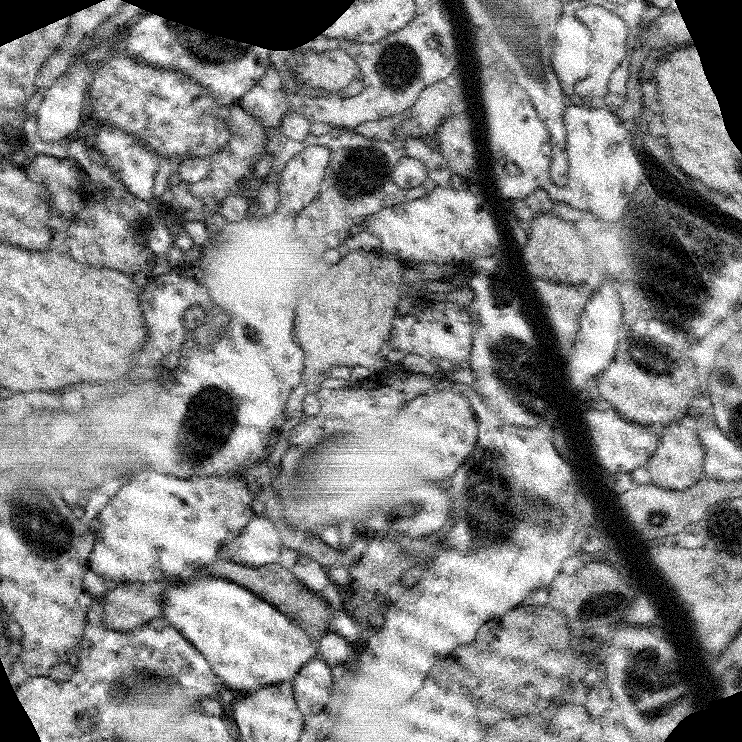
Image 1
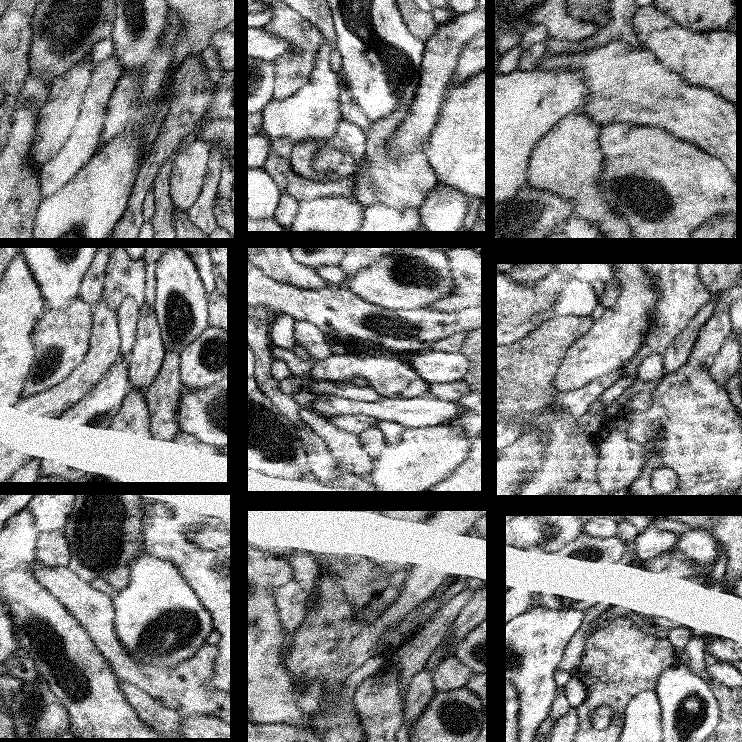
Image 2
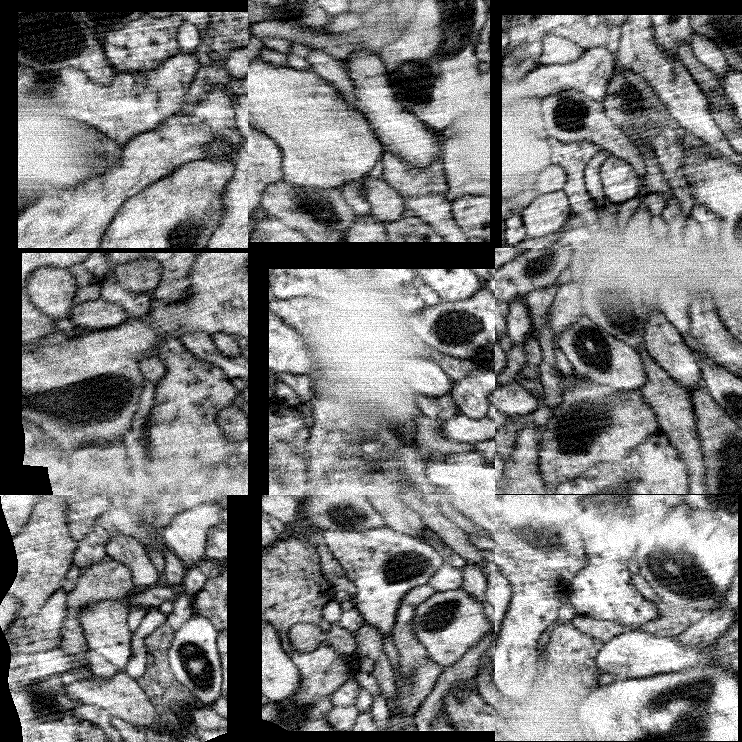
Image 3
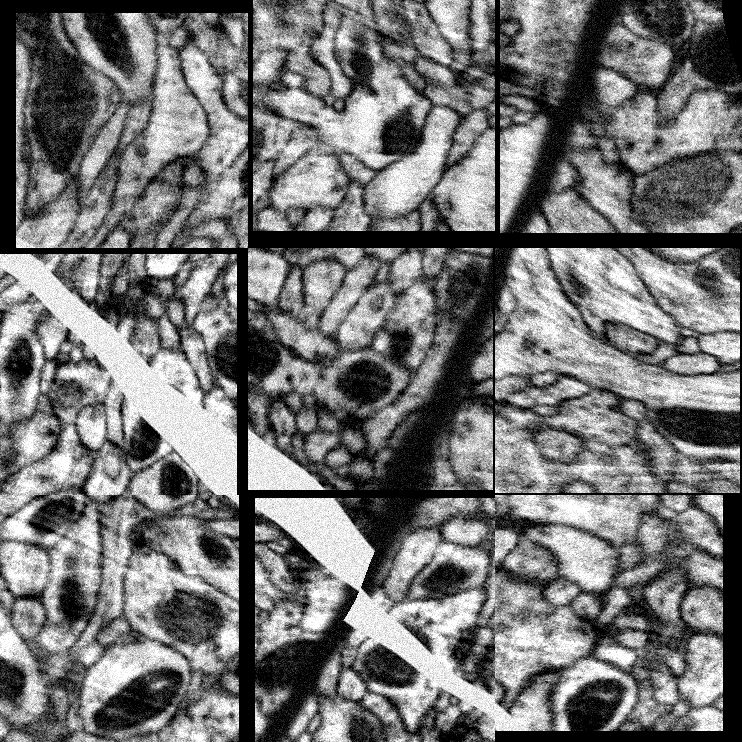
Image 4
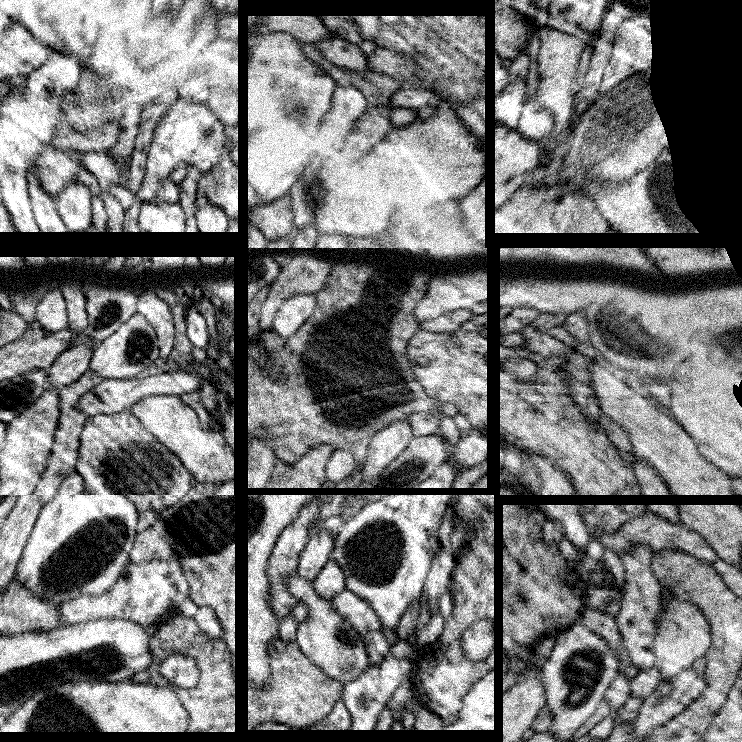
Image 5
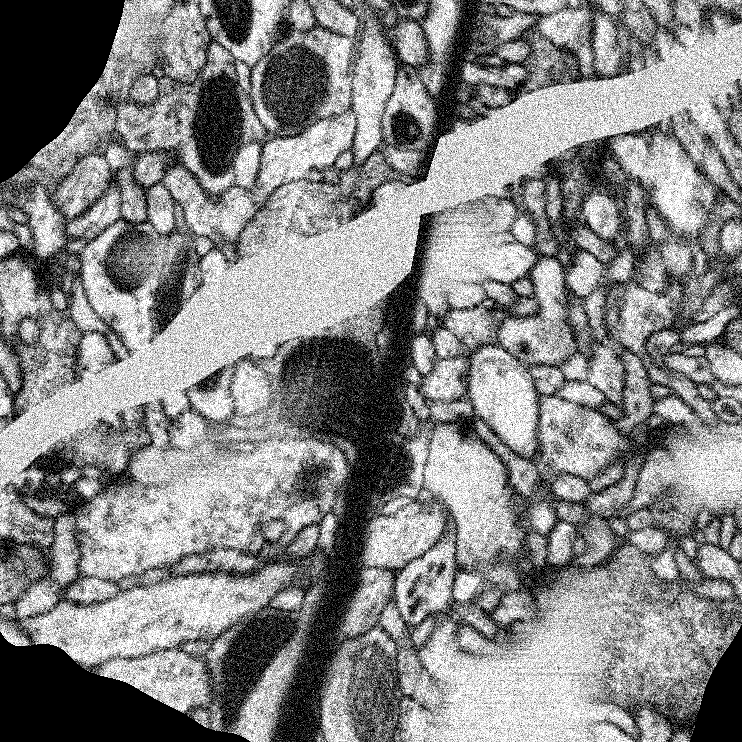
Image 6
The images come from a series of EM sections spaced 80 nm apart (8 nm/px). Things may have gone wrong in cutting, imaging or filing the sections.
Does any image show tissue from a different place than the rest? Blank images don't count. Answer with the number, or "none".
1

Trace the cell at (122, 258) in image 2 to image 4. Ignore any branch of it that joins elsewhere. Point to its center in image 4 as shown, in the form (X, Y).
(75, 384)

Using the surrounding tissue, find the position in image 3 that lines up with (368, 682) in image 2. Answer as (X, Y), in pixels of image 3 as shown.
(501, 582)

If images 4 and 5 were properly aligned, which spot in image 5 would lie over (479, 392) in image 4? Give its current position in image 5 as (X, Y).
(429, 329)

